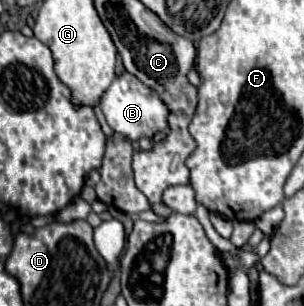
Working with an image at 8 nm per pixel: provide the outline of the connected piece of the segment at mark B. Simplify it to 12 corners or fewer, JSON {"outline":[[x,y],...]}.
{"outline":[[128,72],[100,100],[114,132],[136,142],[168,128],[166,104]]}

